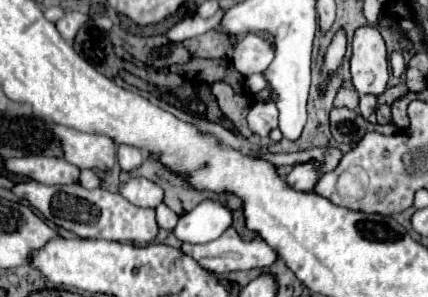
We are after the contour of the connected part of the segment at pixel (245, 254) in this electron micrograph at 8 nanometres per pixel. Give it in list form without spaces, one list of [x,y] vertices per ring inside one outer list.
[[[228,228],[218,240],[208,244],[184,244],[182,252],[194,258],[204,270],[210,270],[212,274],[266,268],[278,260],[278,252],[272,250],[262,238],[242,240],[234,228]]]

